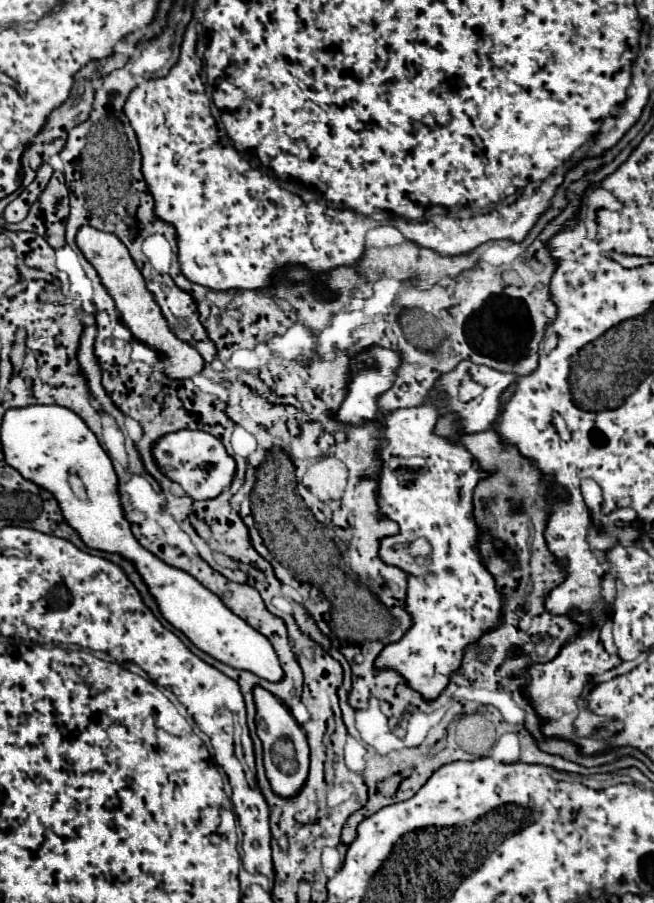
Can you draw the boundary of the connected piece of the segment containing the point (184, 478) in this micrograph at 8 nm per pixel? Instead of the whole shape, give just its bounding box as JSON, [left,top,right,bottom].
[152,429,236,499]

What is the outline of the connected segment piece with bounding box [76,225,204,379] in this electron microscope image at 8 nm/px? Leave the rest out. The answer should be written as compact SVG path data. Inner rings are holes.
M86 225L78 231L76 245L82 251L82 255L88 259L88 263L94 265L94 269L98 271L102 285L114 299L114 305L116 305L116 311L120 313L122 323L132 331L134 339L138 339L140 343L144 343L150 349L164 355L164 359L168 361L164 375L168 379L190 379L190 377L198 375L204 365L204 359L200 357L200 353L196 349L192 349L188 343L178 341L172 335L172 331L168 331L168 325L164 323L164 317L160 315L160 307L156 307L152 295L144 287L144 279L142 279L138 267L132 263L124 243L112 233L104 233L104 231L98 231L98 229Z

